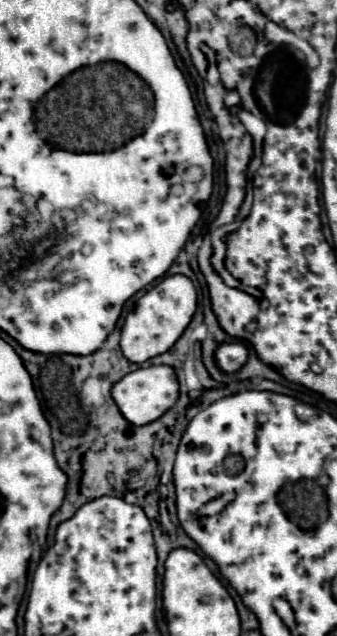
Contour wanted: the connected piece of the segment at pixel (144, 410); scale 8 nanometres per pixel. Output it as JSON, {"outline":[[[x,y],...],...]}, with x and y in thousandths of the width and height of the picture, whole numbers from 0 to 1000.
{"outline":[[[445,574],[427,580],[404,580],[368,590],[350,602],[332,605],[332,624],[368,653],[374,662],[392,668],[439,668],[481,656],[528,627],[528,596],[510,577],[499,574]]]}

